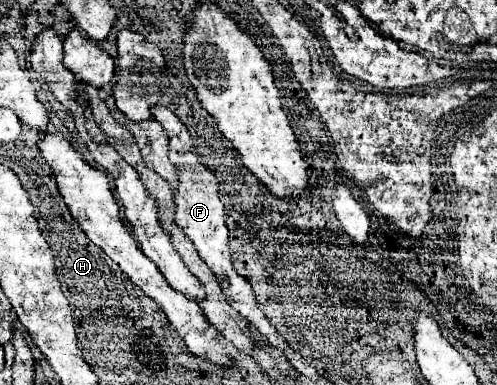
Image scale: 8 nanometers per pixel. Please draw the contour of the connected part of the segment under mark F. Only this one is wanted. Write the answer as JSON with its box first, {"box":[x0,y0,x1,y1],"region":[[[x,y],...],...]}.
{"box":[152,107,290,355],"region":[[[154,107],[152,109],[152,117],[164,127],[164,131],[168,133],[170,139],[170,161],[176,165],[178,169],[178,191],[174,195],[174,203],[176,203],[176,223],[186,231],[186,235],[192,239],[194,247],[198,249],[200,257],[206,261],[206,265],[210,265],[210,269],[214,271],[214,275],[220,279],[222,287],[224,287],[224,295],[228,295],[228,299],[232,301],[232,307],[246,319],[250,321],[274,347],[278,347],[280,351],[284,351],[284,355],[290,355],[290,345],[288,341],[276,331],[276,327],[268,321],[268,317],[262,313],[262,309],[258,307],[258,303],[254,301],[250,283],[240,277],[230,261],[230,247],[228,247],[228,227],[226,227],[226,217],[224,217],[224,207],[220,201],[220,191],[218,191],[218,181],[214,177],[214,173],[202,163],[202,157],[198,155],[194,141],[186,129],[186,125],[166,107]]]}

